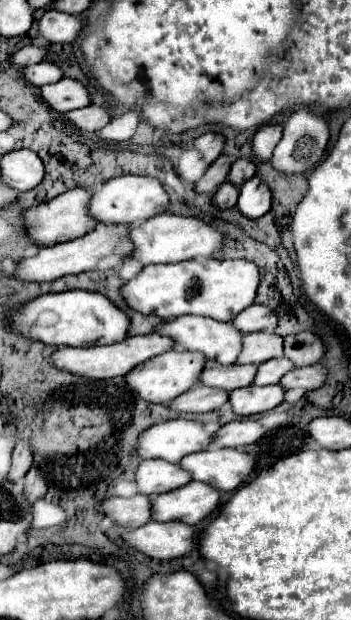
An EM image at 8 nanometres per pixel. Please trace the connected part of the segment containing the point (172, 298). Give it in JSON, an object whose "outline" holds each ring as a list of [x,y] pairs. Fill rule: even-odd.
{"outline":[[[186,260],[174,264],[150,264],[122,286],[122,296],[128,306],[142,312],[154,314],[164,320],[180,316],[180,312],[208,312],[214,320],[234,320],[246,306],[256,298],[256,288],[260,282],[260,270],[254,262],[246,260]],[[170,312],[176,312],[174,316]]]}

